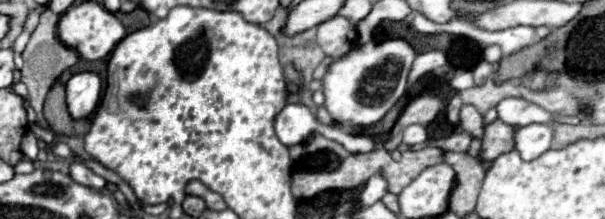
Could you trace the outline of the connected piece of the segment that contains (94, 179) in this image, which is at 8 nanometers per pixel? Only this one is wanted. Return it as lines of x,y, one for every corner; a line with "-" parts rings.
72,162
70,164
70,178
78,184
90,186
94,190
102,190
106,186
106,180
98,174
94,174
90,168
86,168
82,162

